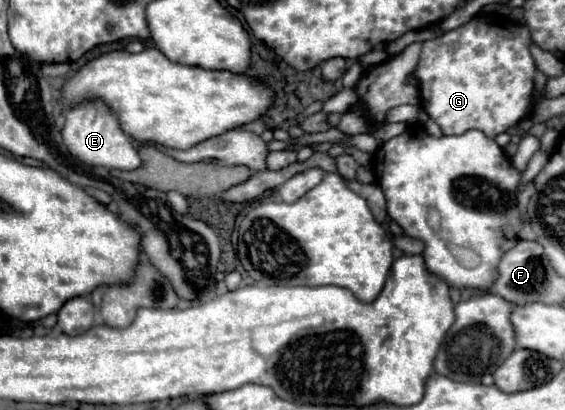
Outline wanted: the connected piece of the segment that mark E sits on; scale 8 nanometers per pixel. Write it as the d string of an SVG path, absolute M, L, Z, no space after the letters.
M86 99L66 111L66 123L62 129L62 139L70 153L86 163L100 165L106 169L134 169L142 165L142 159L132 143L132 139L122 131L116 115L102 99Z

